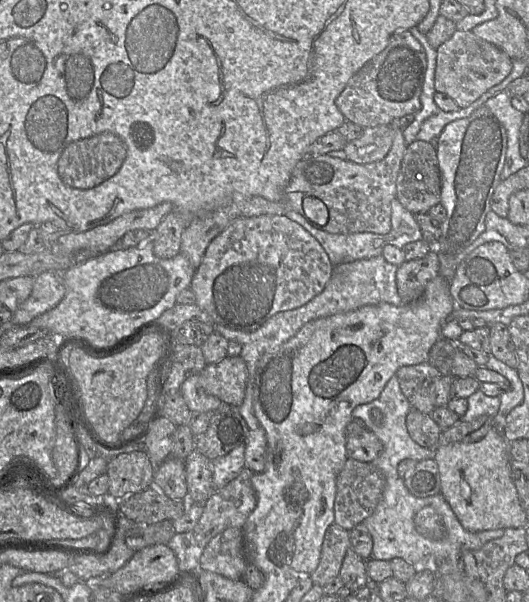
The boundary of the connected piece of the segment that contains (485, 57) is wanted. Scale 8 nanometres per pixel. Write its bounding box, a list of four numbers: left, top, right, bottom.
[435,30,513,109]

